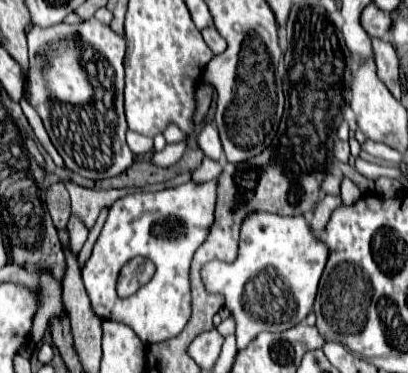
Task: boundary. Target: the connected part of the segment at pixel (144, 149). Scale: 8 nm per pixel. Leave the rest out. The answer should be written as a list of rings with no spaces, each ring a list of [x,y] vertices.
[[[128,130],[128,132],[126,132],[126,142],[128,142],[130,150],[132,150],[136,156],[144,156],[144,154],[150,154],[150,152],[152,152],[152,138],[142,136],[142,134],[138,134],[138,132]]]

